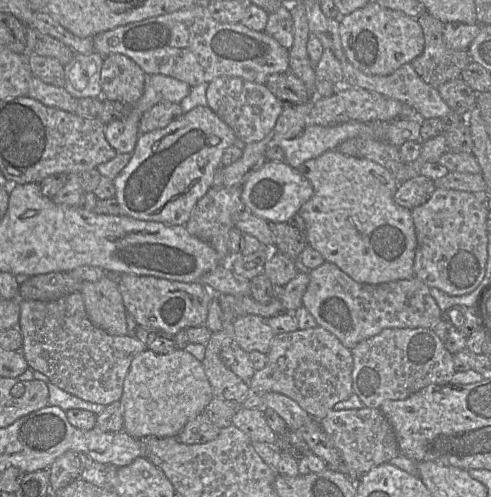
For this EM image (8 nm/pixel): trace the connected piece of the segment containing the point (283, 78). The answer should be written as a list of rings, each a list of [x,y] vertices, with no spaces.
[[[291,70],[270,75],[265,85],[280,101],[283,108],[301,105],[310,100],[304,82]]]

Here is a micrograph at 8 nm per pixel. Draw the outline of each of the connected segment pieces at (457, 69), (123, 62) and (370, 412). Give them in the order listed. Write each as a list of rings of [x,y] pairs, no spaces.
[[[427,11],[420,14],[417,21],[423,29],[424,50],[411,64],[418,75],[427,84],[435,88],[448,81],[460,78],[462,71],[472,61],[468,50],[454,50],[449,48],[443,37],[444,23]]]
[[[124,54],[104,57],[101,70],[102,98],[130,106],[143,95],[147,75],[141,67]]]
[[[379,408],[331,410],[320,420],[320,425],[340,452],[347,468],[345,475],[353,481],[401,454],[394,429]]]

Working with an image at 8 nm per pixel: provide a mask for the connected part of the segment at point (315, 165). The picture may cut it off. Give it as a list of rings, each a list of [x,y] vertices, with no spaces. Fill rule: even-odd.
[[[337,150],[307,160],[297,169],[314,190],[313,196],[299,210],[306,223],[306,240],[325,261],[334,263],[358,283],[381,284],[415,277],[417,237],[412,211],[394,201],[399,183],[389,170],[372,160],[345,155]]]

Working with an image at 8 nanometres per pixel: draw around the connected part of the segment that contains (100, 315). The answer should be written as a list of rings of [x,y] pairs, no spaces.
[[[116,277],[84,281],[80,292],[87,315],[94,325],[111,335],[127,334],[127,310]]]

